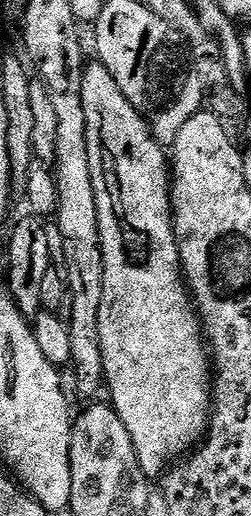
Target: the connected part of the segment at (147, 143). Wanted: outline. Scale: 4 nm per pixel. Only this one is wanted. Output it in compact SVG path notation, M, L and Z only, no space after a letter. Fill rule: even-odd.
M99 62L89 63L85 67L82 74L82 110L86 110L86 150L90 150L90 178L94 178L94 198L98 202L98 220L102 230L102 254L104 255L104 293L102 294L102 314L98 322L98 334L102 338L102 358L104 359L104 378L106 381L107 391L112 391L110 403L116 409L116 413L122 418L122 422L126 426L126 430L130 434L130 438L134 442L134 450L138 462L142 466L145 476L149 478L163 477L169 468L173 467L181 458L187 457L205 439L208 425L210 423L210 405L212 403L212 392L210 391L210 352L206 347L206 337L202 331L200 317L194 307L194 301L186 287L185 281L182 279L182 269L180 267L180 248L176 245L176 232L172 229L172 198L170 195L170 160L166 155L165 149L156 143L152 136L152 132L148 128L144 117L138 114L138 110L134 110L134 106L130 106L130 102L126 98L126 94L122 94L122 90L118 86L118 82L114 82L114 74L110 74L110 70L106 70L106 66Z

